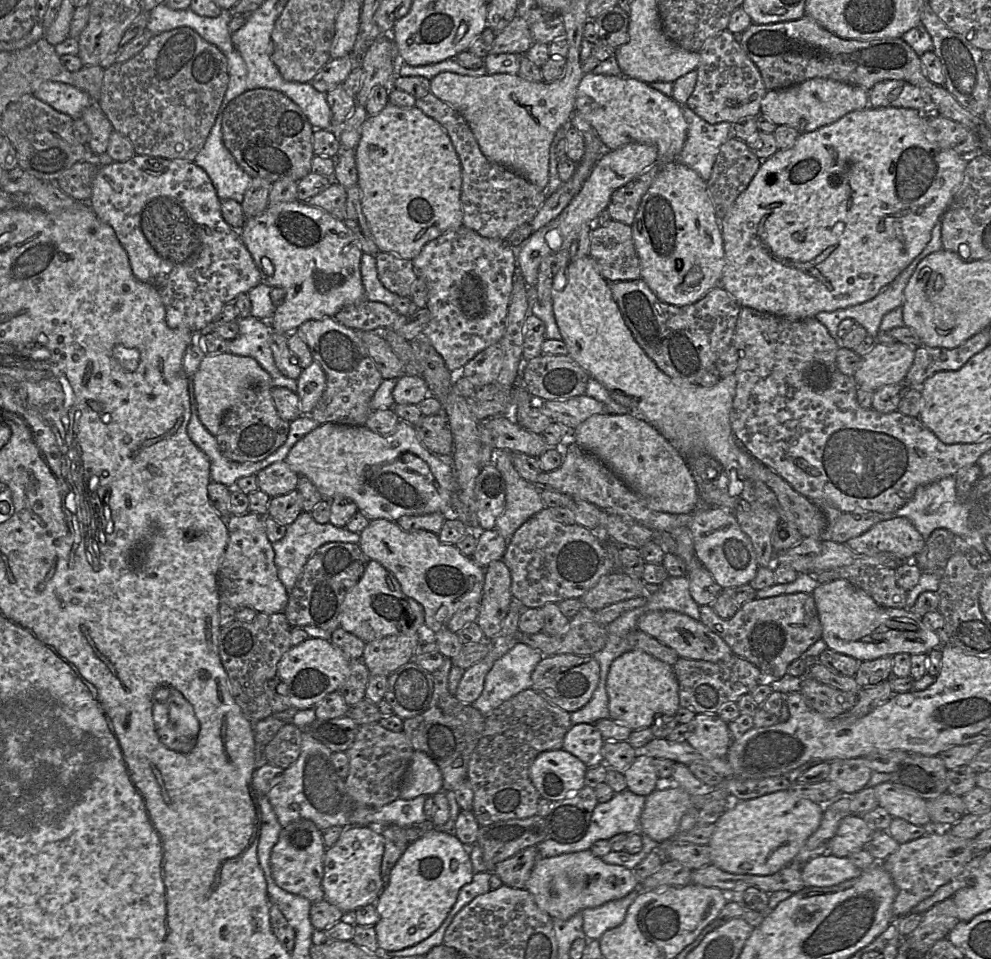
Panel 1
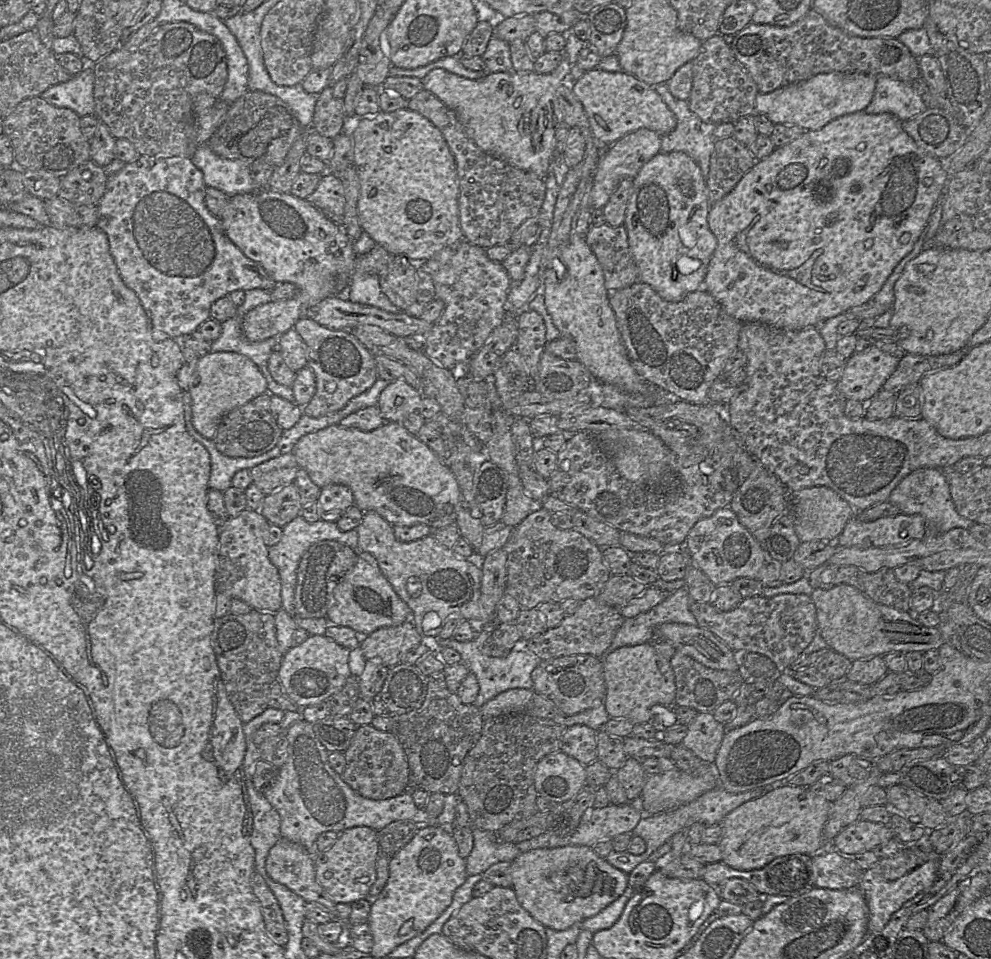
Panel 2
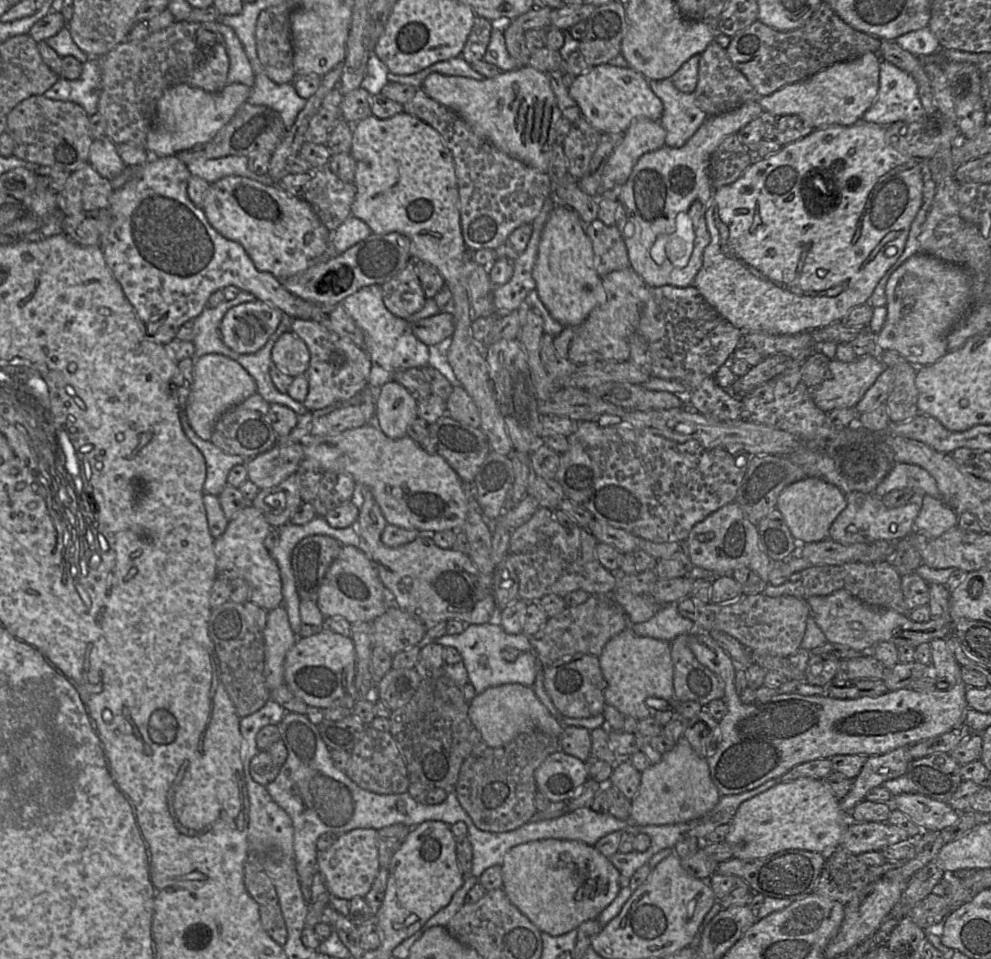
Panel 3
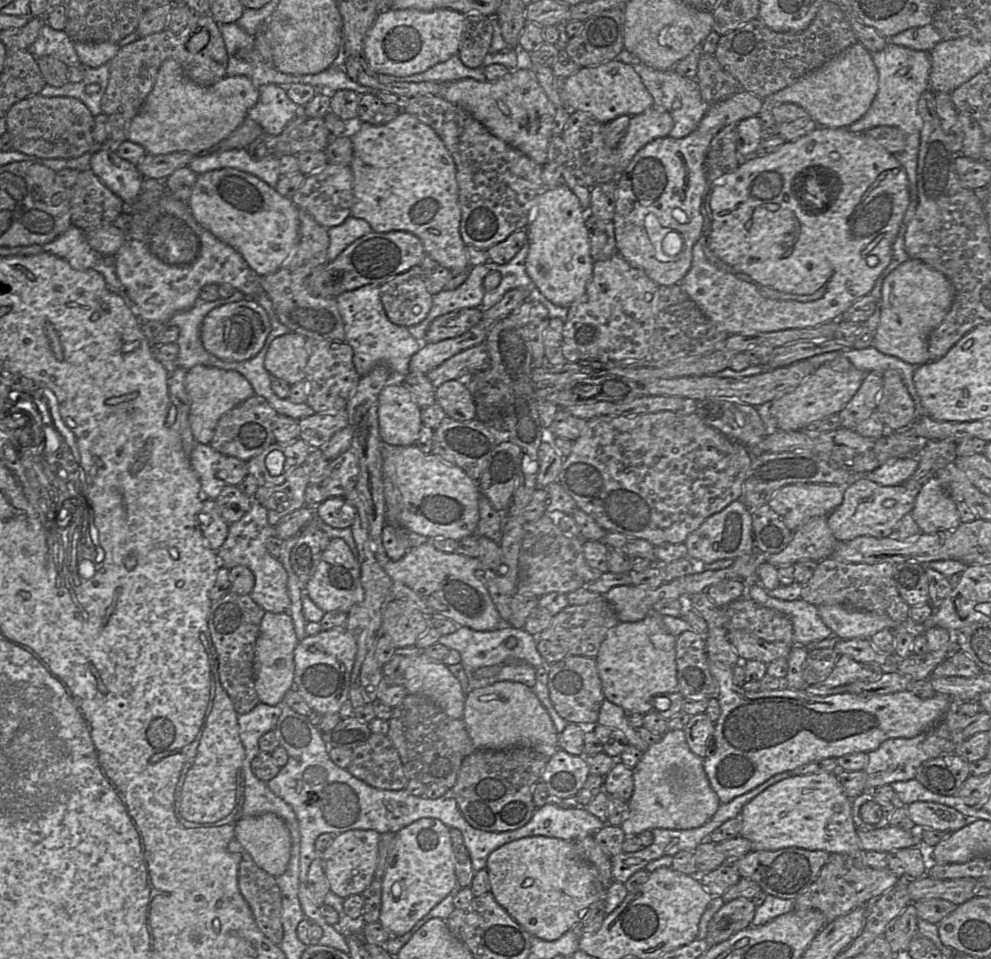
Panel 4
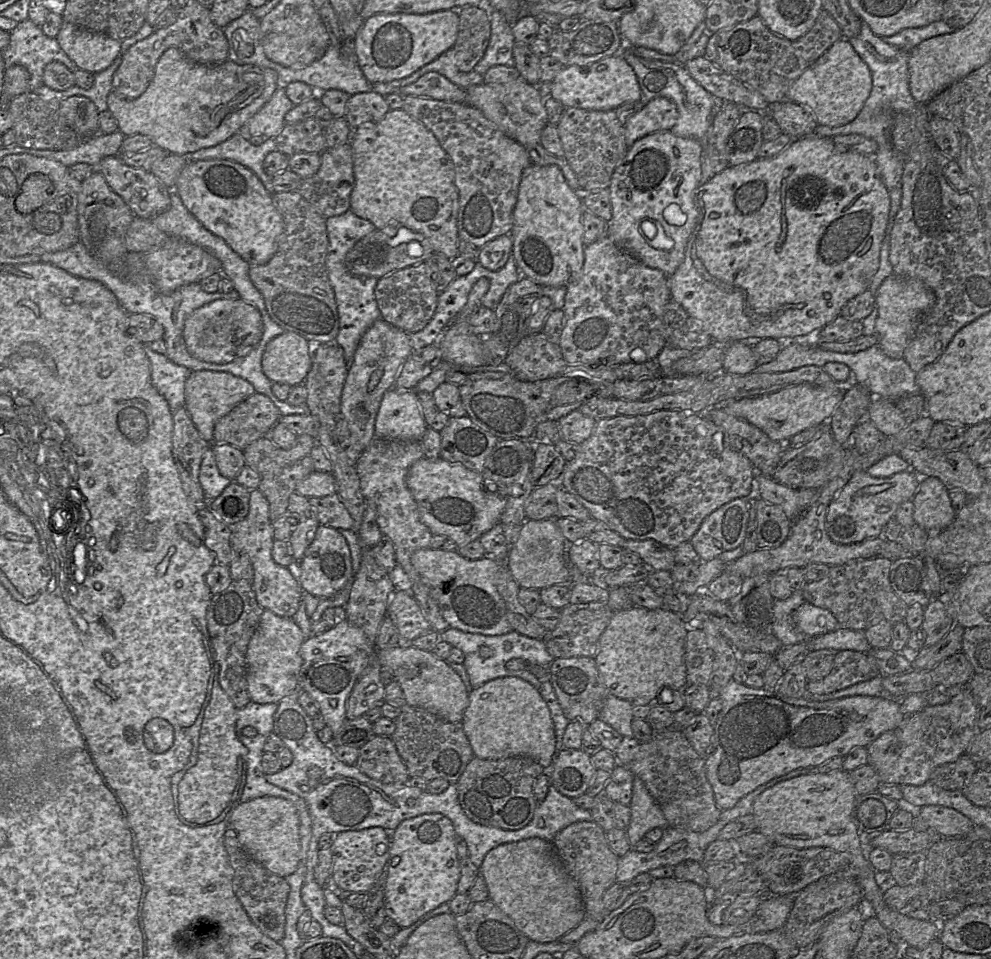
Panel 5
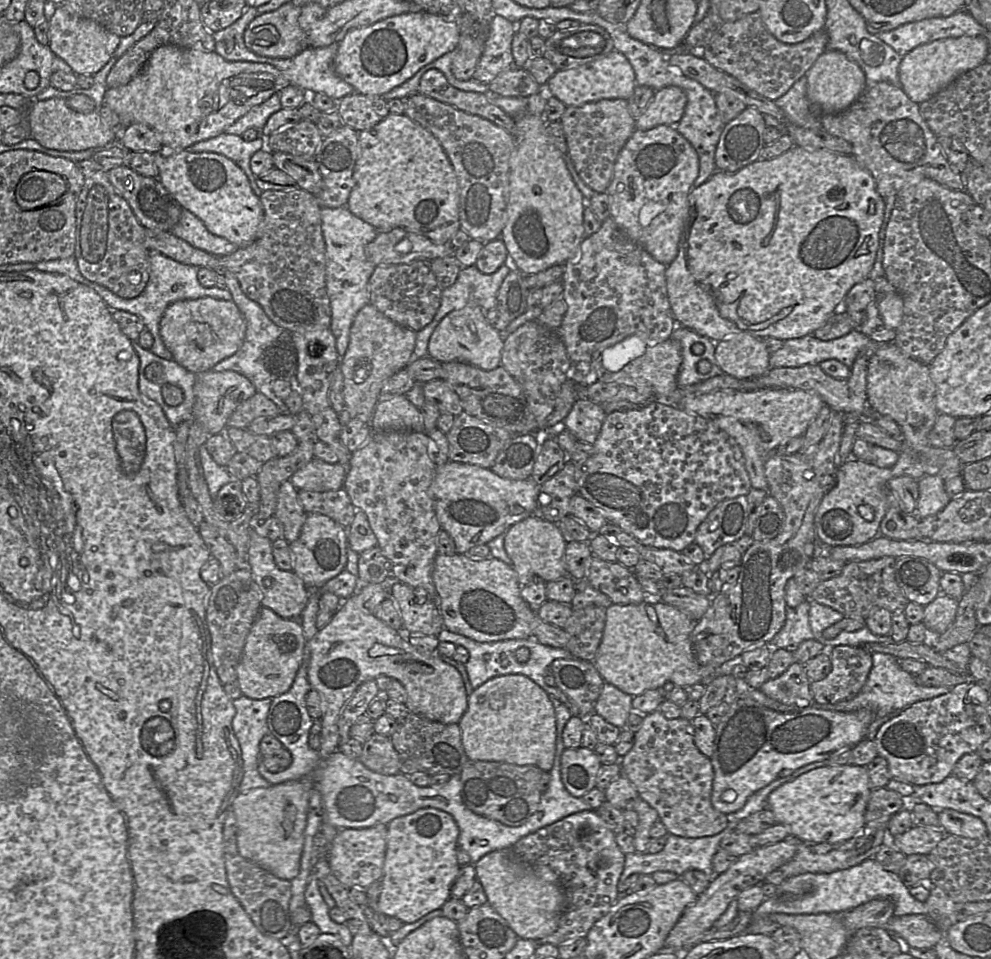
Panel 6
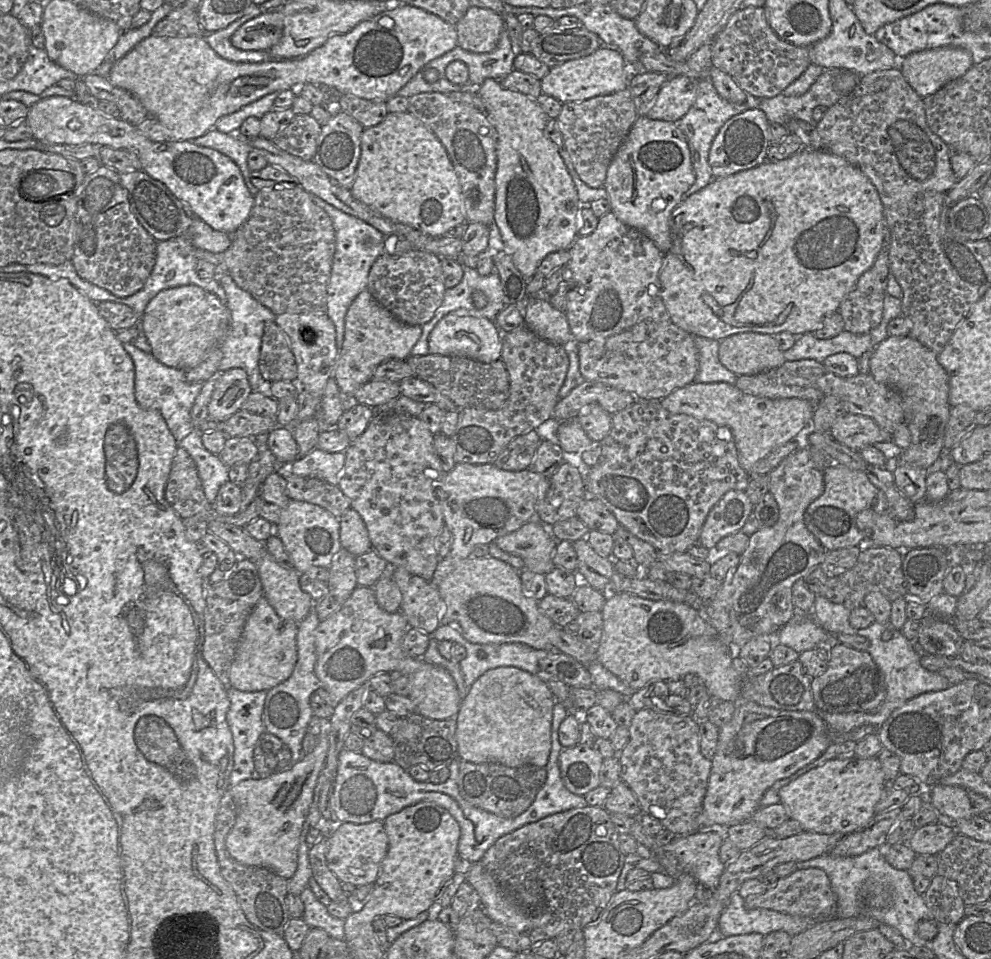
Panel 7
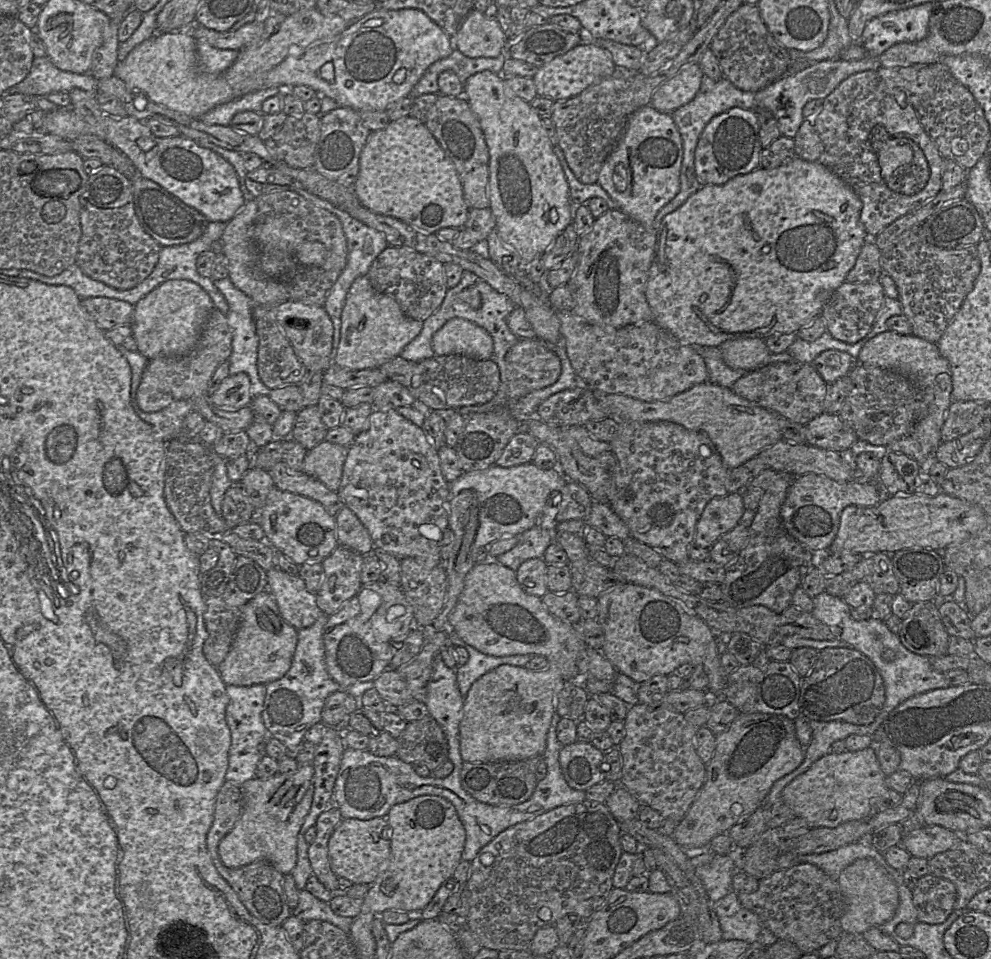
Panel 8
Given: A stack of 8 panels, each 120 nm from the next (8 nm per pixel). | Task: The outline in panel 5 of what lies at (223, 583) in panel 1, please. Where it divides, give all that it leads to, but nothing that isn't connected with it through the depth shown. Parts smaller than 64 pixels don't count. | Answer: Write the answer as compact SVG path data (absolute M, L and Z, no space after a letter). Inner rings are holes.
M259 489L250 490L249 511L243 520L229 526L230 545L233 552L243 552L253 567L252 587L258 604L274 614L292 618L303 601L304 590L287 567L277 564L272 557L274 543L269 504Z

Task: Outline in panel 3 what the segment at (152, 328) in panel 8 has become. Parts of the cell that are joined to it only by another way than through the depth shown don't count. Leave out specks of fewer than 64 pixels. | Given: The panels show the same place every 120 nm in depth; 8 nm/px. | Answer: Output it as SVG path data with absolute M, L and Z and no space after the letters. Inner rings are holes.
M256 300L230 308L220 324L223 343L239 354L260 350L276 331L283 311Z

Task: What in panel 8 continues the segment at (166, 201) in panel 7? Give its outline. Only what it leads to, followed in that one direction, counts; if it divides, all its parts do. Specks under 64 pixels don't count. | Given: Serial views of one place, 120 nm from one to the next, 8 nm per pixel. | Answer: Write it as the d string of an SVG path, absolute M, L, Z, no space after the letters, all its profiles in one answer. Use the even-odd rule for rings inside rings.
M137 176L131 181L135 212L140 225L160 246L189 243L203 234L209 221L199 211L186 205L150 179Z

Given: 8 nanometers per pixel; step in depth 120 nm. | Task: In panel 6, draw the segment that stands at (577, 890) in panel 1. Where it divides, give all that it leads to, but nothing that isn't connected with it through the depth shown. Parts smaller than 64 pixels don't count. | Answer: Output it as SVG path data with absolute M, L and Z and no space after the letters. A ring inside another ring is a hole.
M510 849L488 853L474 866L476 880L481 883L484 889L487 903L508 923L519 939L540 940L556 931L566 907L566 896L557 875L549 867L530 867L515 863L510 859Z

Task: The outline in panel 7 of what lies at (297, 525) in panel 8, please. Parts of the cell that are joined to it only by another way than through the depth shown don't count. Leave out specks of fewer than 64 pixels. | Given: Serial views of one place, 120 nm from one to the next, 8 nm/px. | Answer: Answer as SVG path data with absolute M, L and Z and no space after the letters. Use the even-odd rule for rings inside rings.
M290 499L281 512L278 523L273 525L274 534L281 539L292 559L294 569L299 574L313 566L328 568L333 557L341 549L339 519L316 504Z

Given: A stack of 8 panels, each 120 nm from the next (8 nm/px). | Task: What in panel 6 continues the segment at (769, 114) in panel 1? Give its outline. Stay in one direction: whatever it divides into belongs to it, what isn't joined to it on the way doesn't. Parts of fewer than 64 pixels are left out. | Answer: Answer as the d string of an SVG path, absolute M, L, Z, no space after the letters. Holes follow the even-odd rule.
M837 50L824 51L806 72L807 98L819 105L824 114L834 114L850 107L866 88L866 77L861 67Z

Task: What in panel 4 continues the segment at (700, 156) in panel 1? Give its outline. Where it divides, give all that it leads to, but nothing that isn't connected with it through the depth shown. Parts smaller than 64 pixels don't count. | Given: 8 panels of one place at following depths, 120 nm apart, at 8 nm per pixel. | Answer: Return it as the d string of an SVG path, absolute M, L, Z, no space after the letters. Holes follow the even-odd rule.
M642 63L633 65L633 67L653 97L653 107L665 109L672 116L674 127L668 136L672 138L683 138L694 131L709 108L709 105L701 97L697 81L683 77L673 69L660 71Z

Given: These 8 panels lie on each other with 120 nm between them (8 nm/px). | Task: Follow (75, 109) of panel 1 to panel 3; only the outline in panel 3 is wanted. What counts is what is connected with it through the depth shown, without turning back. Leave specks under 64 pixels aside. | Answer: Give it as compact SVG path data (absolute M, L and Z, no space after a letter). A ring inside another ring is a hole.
M88 58L78 79L59 80L43 95L51 100L74 102L80 105L90 117L98 112L101 92L101 75L98 60Z

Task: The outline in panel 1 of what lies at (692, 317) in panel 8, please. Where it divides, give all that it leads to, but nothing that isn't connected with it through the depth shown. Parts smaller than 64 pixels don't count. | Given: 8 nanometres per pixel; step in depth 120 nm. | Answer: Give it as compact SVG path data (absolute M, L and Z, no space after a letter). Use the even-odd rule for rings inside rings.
M872 108L856 110L836 122L798 136L788 149L778 150L766 160L748 187L738 196L720 221L725 252L725 267L720 280L723 287L741 307L748 307L792 321L814 318L820 312L862 304L877 296L922 252L931 239L931 231L948 208L964 177L968 161L952 149L929 142L925 136L926 116L914 109Z

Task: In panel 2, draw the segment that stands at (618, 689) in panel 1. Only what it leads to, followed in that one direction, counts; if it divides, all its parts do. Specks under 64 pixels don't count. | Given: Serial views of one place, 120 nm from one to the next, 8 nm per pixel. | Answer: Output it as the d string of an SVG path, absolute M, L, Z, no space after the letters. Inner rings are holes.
M651 643L620 647L609 653L602 665L606 687L604 704L610 718L625 718L634 725L649 723L652 706L675 704L676 685L670 659L663 657Z

